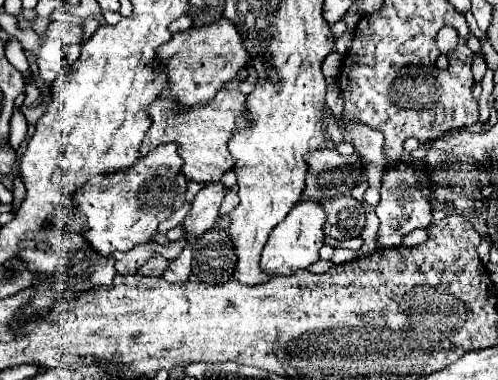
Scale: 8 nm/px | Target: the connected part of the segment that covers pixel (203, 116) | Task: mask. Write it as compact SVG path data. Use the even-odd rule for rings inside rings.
M222 87L222 91L218 91L218 95L210 101L210 107L202 107L202 111L186 111L186 115L174 115L166 99L156 99L150 105L152 127L146 133L146 151L152 151L162 143L178 143L180 157L184 159L184 175L188 181L220 181L220 177L234 167L234 157L228 151L228 141L236 131L236 117L246 113L246 95L230 87Z

